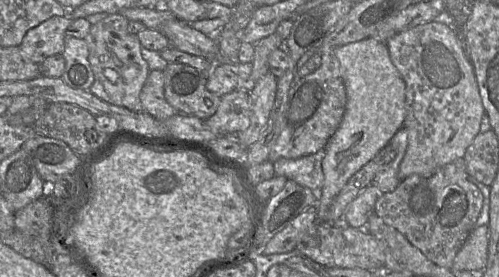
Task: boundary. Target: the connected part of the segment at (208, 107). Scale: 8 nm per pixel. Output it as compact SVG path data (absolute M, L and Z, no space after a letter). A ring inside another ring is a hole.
M169 63L163 73L165 99L178 114L195 116L201 120L207 120L215 114L221 97L207 89L206 70Z

